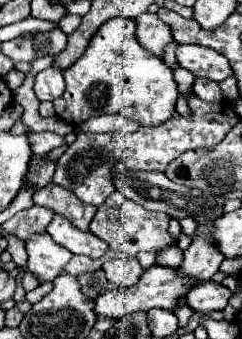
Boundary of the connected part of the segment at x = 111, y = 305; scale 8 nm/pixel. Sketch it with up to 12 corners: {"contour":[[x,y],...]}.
{"contour":[[153,264],[139,284],[97,296],[103,318],[171,310],[193,288],[177,270]]}

